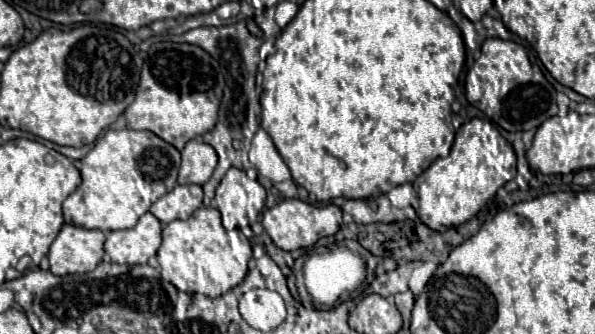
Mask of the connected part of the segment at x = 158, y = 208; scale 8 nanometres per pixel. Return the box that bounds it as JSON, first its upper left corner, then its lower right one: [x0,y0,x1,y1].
[150,185,202,225]

